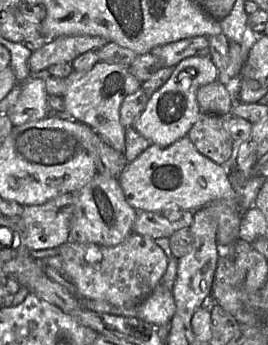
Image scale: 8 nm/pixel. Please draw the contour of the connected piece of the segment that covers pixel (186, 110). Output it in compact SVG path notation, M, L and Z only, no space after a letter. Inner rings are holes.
M192 56L183 59L174 67L167 82L150 96L144 111L134 121L133 127L151 144L160 147L172 145L187 136L200 114L197 90L203 85L217 81L217 77L217 68L210 57Z

